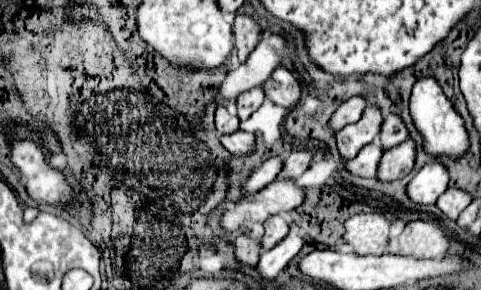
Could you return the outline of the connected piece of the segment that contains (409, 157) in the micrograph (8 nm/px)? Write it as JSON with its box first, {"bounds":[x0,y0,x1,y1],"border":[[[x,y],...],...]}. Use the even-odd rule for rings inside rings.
{"bounds":[377,139,415,181],"border":[[[407,139],[399,147],[393,147],[391,151],[385,151],[379,167],[377,167],[377,179],[379,181],[395,181],[403,179],[415,163],[415,141]]]}

